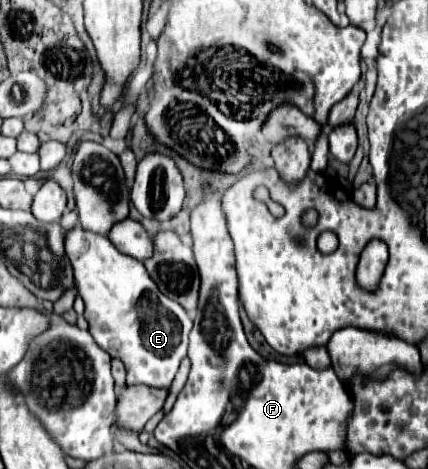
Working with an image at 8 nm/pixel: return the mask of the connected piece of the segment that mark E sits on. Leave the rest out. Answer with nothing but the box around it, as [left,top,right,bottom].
[65,226,193,388]

